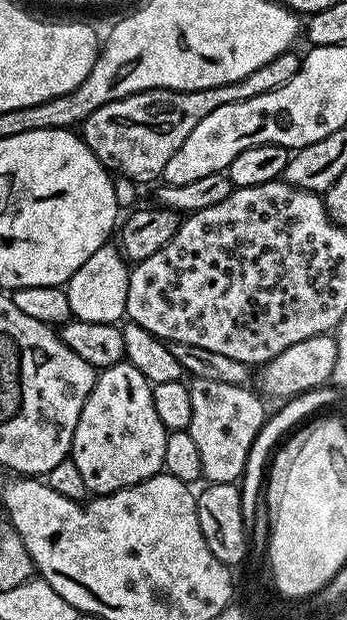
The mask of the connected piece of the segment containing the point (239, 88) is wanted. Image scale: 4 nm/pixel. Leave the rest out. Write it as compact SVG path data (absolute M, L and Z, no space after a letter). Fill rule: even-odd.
M288 52L269 60L269 64L257 68L257 72L249 72L249 76L245 76L245 80L237 80L233 84L204 90L142 90L125 96L121 100L113 100L109 104L97 108L97 112L93 112L93 116L89 116L83 121L81 124L83 143L93 152L93 156L97 156L97 160L103 166L110 168L116 175L132 178L137 184L151 182L162 175L169 156L173 156L173 152L177 152L177 148L181 148L181 144L185 144L185 136L189 136L189 132L193 132L193 128L197 128L197 124L201 124L201 120L205 120L205 116L209 116L209 112L221 108L221 104L249 100L258 94L281 88L286 82L293 80L293 76L297 76L300 61L298 53L295 55L295 52Z

